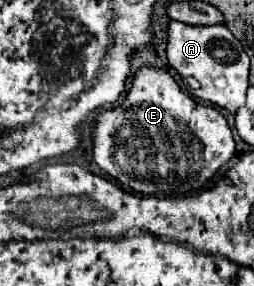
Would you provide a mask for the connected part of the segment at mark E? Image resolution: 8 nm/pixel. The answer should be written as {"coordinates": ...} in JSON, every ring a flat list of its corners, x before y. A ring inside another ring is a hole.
{"coordinates":[[143,66,131,84,123,102,99,116,93,130,93,158,97,166,115,178,123,188,143,196,183,198,199,194,211,178,233,158,235,142,227,120,213,106,203,106,191,96,183,94,179,84,163,70]]}

